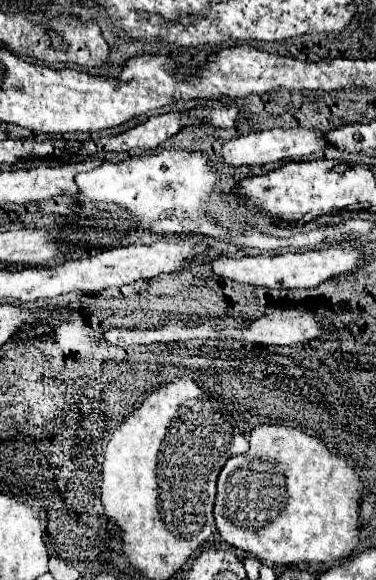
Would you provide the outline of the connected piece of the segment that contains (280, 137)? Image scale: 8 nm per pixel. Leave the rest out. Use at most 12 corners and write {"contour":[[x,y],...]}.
{"contour":[[318,130],[248,132],[220,148],[228,166],[264,166],[328,148]]}

